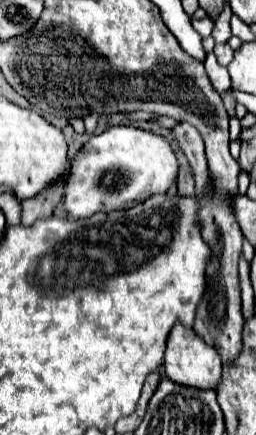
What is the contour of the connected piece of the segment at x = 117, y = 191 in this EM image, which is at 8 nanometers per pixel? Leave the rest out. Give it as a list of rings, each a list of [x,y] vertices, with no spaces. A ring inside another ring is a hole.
[[[126,125],[110,127],[100,135],[92,135],[88,143],[80,147],[74,159],[70,161],[70,171],[66,175],[66,187],[64,187],[64,199],[62,199],[64,209],[72,219],[86,219],[98,211],[108,213],[114,209],[132,207],[154,193],[166,193],[176,183],[176,173],[178,173],[176,155],[172,153],[164,137],[148,133],[144,129],[126,127]]]

